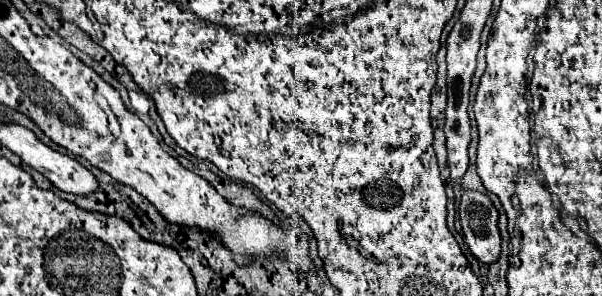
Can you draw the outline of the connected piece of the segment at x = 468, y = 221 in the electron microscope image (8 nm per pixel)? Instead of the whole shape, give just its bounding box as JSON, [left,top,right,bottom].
[459,191,501,263]

